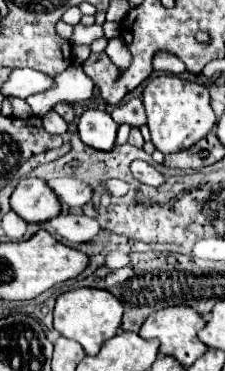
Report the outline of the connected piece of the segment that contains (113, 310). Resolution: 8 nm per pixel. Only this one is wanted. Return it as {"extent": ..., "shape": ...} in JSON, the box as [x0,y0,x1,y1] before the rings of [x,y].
{"extent":[54,287,122,355],"shape":[[[80,287],[62,293],[56,299],[54,305],[54,329],[68,337],[78,341],[88,355],[96,355],[102,347],[104,341],[116,335],[122,319],[122,303],[106,289],[90,289],[90,287]]]}

